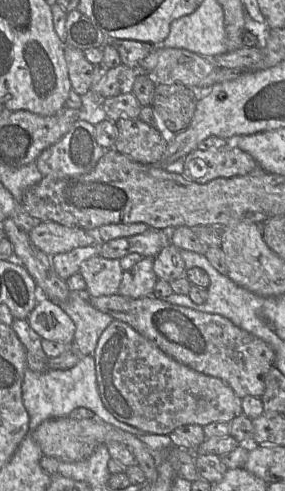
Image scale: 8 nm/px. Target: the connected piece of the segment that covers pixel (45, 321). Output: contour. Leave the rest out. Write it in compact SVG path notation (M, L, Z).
M41 294L27 321L43 339L65 344L73 343L76 330L74 322L59 304Z

